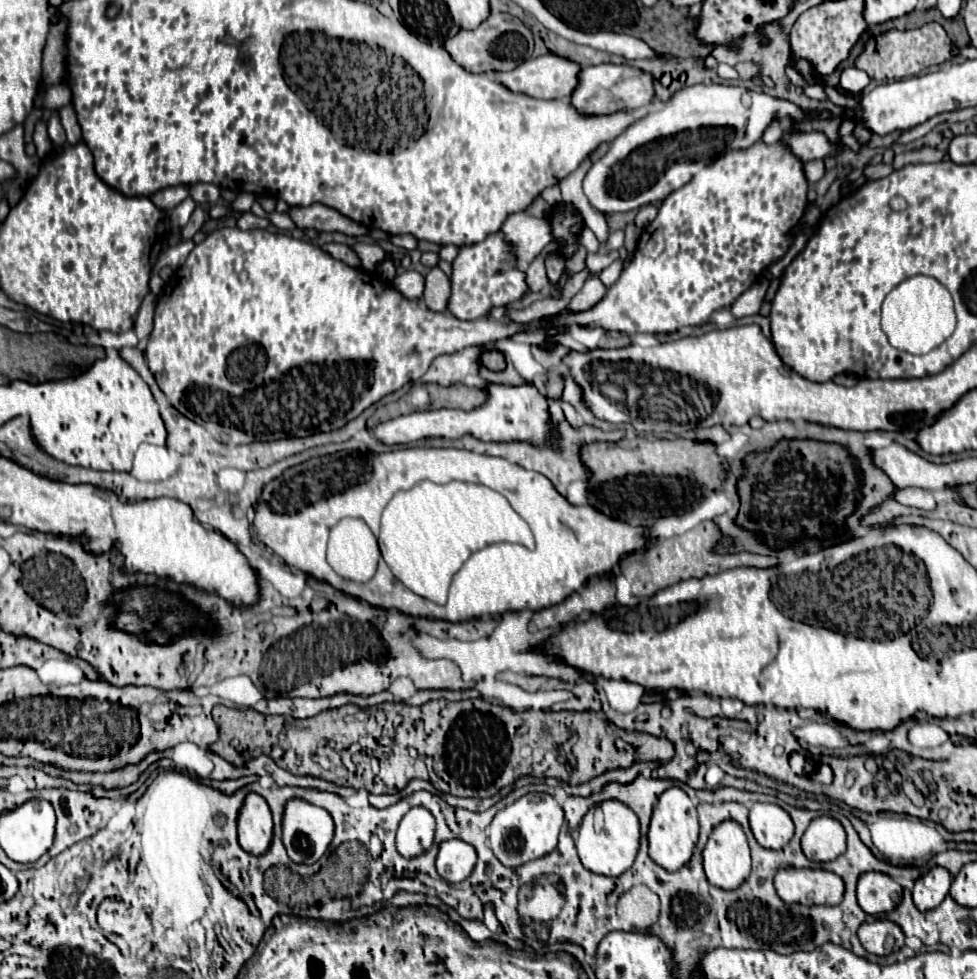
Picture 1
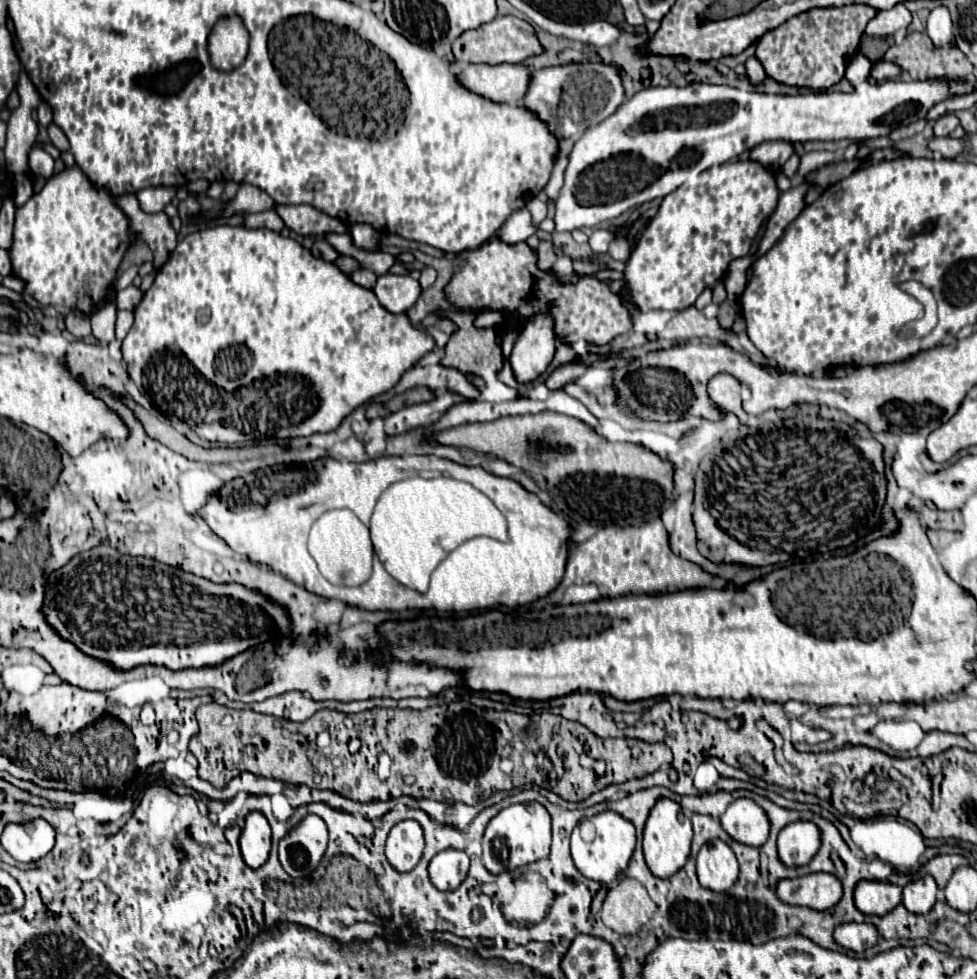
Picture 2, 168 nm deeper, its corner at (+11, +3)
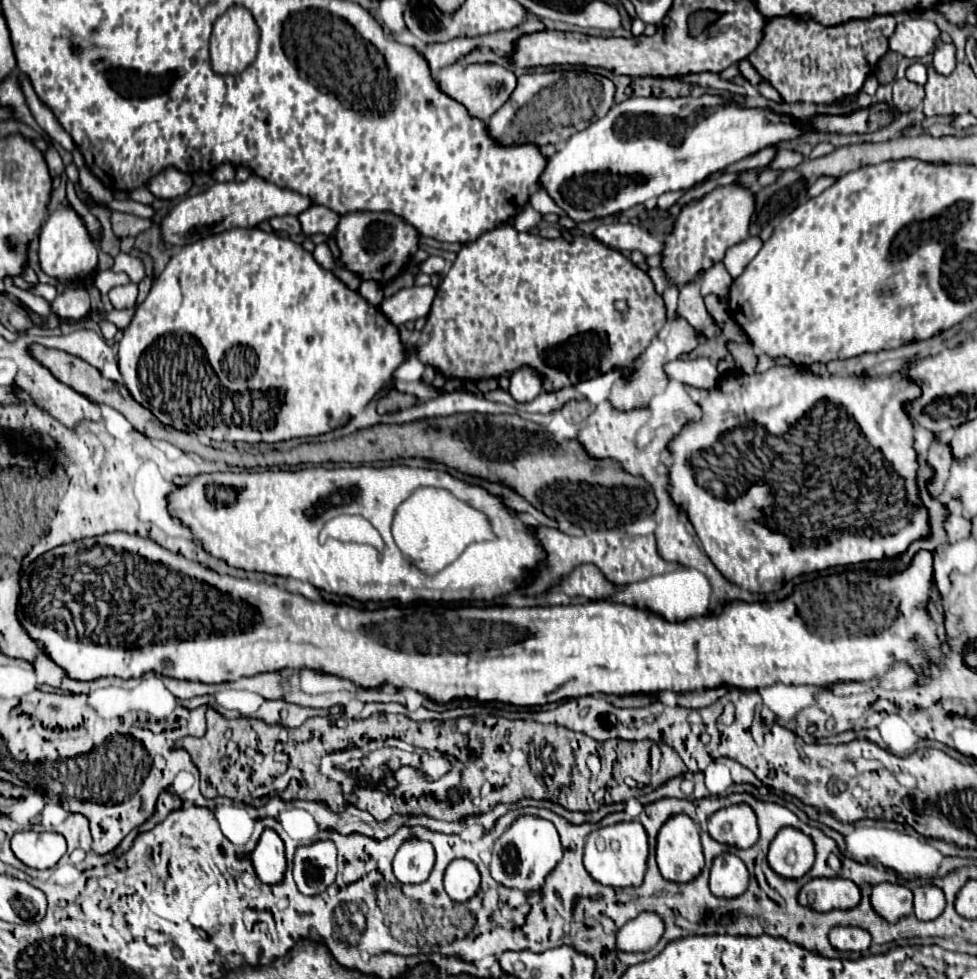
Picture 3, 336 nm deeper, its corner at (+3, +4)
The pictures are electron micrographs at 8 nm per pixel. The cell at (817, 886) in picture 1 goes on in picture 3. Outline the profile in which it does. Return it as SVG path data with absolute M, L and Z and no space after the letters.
M841 877L833 879L811 879L799 893L799 903L813 911L853 909L861 901L859 887Z

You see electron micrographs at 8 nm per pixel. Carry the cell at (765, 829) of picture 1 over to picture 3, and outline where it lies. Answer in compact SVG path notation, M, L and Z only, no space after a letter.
M731 805L707 819L707 833L719 843L747 849L757 841L759 827L749 805Z

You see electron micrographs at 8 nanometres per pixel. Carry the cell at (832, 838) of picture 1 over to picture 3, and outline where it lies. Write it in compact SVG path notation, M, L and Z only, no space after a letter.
M783 827L769 845L767 863L777 875L785 879L803 877L813 867L813 861L813 841L793 827Z

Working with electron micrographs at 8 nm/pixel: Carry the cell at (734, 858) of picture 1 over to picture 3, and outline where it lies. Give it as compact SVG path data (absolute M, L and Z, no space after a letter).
M725 853L713 861L709 885L715 897L723 897L723 899L739 897L747 891L747 883L749 883L749 871L745 863L737 859L737 855Z

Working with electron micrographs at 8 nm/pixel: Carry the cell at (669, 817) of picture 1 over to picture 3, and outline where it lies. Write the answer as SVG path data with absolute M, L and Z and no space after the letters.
M673 815L657 835L657 865L673 883L689 883L703 869L699 829L687 815Z

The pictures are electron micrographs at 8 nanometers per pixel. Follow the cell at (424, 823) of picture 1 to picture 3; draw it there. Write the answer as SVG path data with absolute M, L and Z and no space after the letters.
M419 839L405 841L395 859L393 859L393 873L399 883L423 883L431 875L435 865L435 851L433 845Z

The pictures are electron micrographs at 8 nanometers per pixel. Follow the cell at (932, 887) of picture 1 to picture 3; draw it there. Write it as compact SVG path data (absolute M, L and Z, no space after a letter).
M923 885L913 889L915 895L915 915L921 921L937 919L945 909L945 895L935 885Z

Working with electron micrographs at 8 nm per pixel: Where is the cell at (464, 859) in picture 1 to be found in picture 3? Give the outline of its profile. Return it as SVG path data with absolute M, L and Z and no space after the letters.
M455 859L445 871L445 889L457 903L469 901L479 891L481 875L469 859Z

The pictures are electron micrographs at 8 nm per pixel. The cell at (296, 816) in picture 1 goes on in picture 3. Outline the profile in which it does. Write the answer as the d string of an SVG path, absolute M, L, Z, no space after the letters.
M315 841L297 849L293 859L293 877L303 895L319 895L335 881L335 857L337 849L331 841Z

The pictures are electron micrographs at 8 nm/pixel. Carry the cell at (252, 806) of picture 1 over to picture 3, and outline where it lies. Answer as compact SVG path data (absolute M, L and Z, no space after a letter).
M265 829L255 851L251 853L253 867L257 871L257 877L267 885L277 885L283 881L283 875L287 871L287 859L285 859L285 847L281 837L273 829Z

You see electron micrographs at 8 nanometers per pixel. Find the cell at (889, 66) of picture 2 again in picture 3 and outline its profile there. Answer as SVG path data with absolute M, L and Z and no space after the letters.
M915 63L911 65L909 69L906 69L906 78L917 85L925 85L927 83L927 67L921 65L921 63Z

